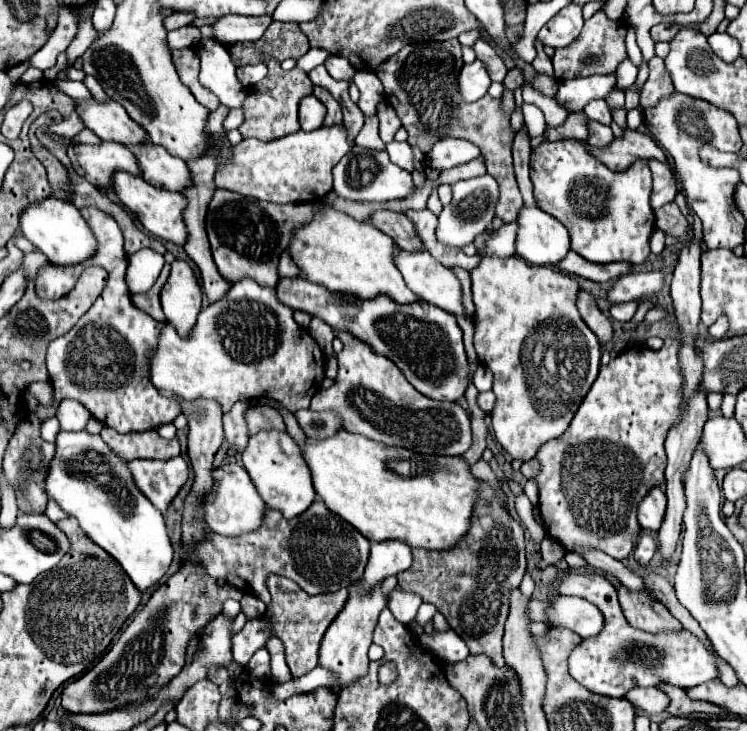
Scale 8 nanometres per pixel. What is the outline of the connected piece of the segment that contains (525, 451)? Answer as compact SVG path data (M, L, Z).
M510 256L510 258L482 258L480 264L476 266L476 270L472 270L472 294L474 294L474 304L476 304L476 316L474 316L474 348L478 352L478 360L480 364L484 364L486 368L492 370L494 374L494 386L492 392L496 394L496 404L492 408L492 430L496 440L502 444L502 448L512 456L512 458L520 458L520 460L530 460L534 458L536 450L552 440L558 438L560 434L564 434L564 430L568 428L568 422L574 418L582 398L588 394L592 382L598 376L600 370L600 342L596 338L596 334L584 324L584 320L580 318L578 310L576 310L576 294L578 294L580 286L576 284L574 278L570 278L568 274L554 270L554 268L540 268L540 266L528 266L522 258L518 256Z

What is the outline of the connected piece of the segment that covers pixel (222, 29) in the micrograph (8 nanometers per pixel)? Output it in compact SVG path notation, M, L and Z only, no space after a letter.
M228 14L228 16L220 16L212 28L214 28L214 36L226 44L232 46L236 42L256 42L262 38L262 34L266 32L266 28L270 26L272 18L270 16L260 16L260 18L252 18L252 16L236 16L236 14Z

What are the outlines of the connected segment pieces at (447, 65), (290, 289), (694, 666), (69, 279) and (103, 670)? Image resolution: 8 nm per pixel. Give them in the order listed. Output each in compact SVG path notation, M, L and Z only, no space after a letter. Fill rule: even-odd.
M458 40L446 42L418 42L404 46L398 54L384 60L374 74L384 84L384 98L396 110L402 126L408 130L408 144L418 146L424 154L440 138L464 138L480 148L486 170L500 186L496 216L504 222L514 222L522 208L522 196L512 168L512 140L510 118L502 112L500 100L488 94L478 102L464 104L458 94L458 74L462 68L462 48Z
M300 276L280 278L276 286L280 304L308 312L320 318L336 332L348 332L364 344L372 346L376 354L390 358L406 376L406 380L424 396L434 400L458 400L468 386L468 360L462 344L462 330L456 318L428 302L414 302L412 306L398 306L392 298L378 294L372 300L360 300L348 294L330 292L320 284L308 282Z
M572 570L560 580L554 580L550 588L558 594L586 598L604 614L602 632L592 638L584 638L568 658L570 676L594 694L624 698L626 692L636 684L656 686L660 682L666 682L678 688L694 688L710 680L720 680L716 652L708 640L700 640L688 630L680 630L680 634L648 634L644 630L632 628L622 614L612 582L604 574Z
M96 206L80 208L80 214L96 236L98 242L96 252L82 264L42 266L34 282L36 296L40 300L58 300L66 296L74 288L74 282L78 280L82 270L88 266L102 266L108 272L108 282L102 294L98 296L98 300L94 302L94 306L76 322L76 326L48 346L46 366L54 388L54 408L38 406L36 416L42 420L50 418L54 416L56 406L62 398L72 398L78 400L104 426L110 426L118 432L120 430L144 432L174 422L174 418L182 414L180 402L176 398L162 396L152 386L148 374L148 356L154 350L158 334L164 324L156 322L146 312L140 312L130 300L130 290L126 286L128 258L124 252L124 238L116 220L110 214L98 210ZM80 386L96 386L96 388L80 388ZM102 386L118 386L118 388L110 390Z
M182 566L152 594L148 604L124 628L100 662L64 686L62 708L80 714L102 714L106 708L116 710L142 700L154 684L168 684L184 668L192 636L200 634L200 630L212 622L216 614L222 614L222 604L228 598L240 601L242 597L243 592L230 584L222 588L216 586L216 582L204 576L198 566Z

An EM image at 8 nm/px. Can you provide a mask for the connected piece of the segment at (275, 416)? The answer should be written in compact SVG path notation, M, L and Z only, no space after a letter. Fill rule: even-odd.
M254 404L246 410L246 426L248 426L250 436L254 436L260 430L270 430L270 428L284 430L282 416L274 408L264 406L264 404Z

